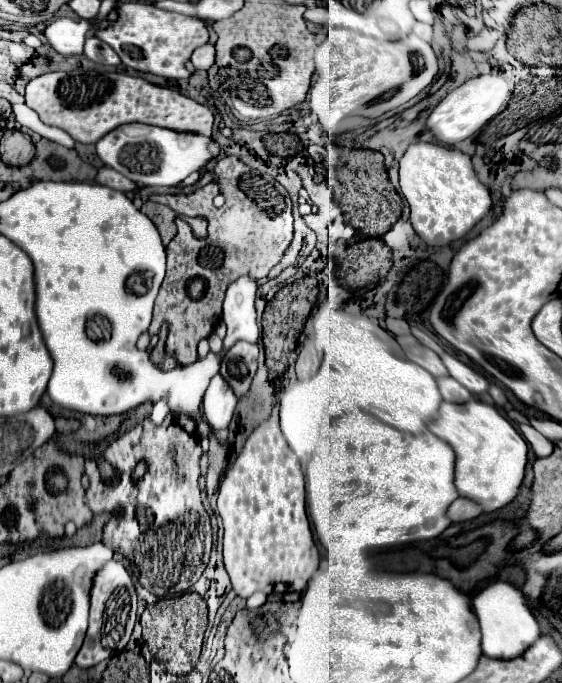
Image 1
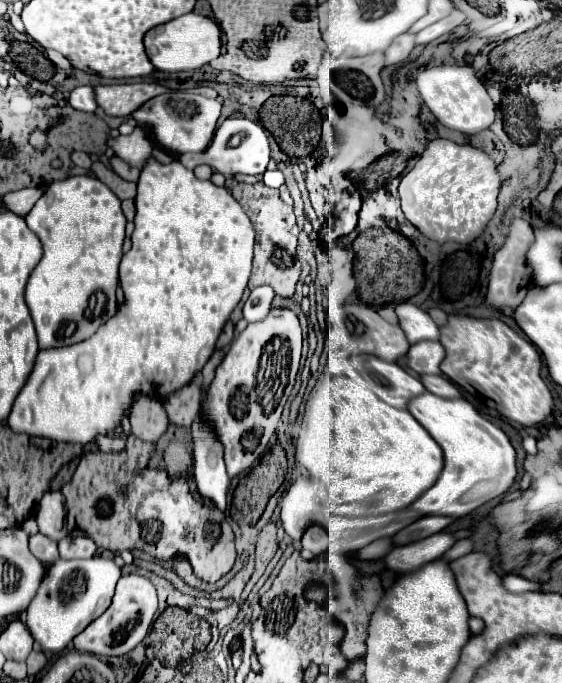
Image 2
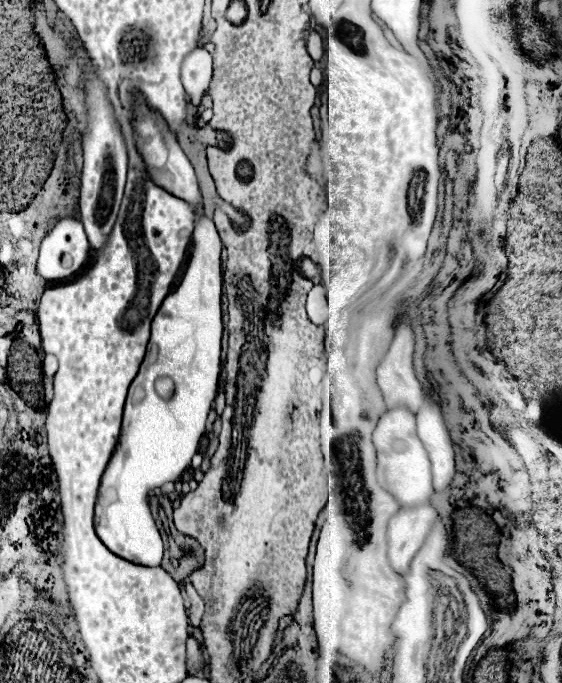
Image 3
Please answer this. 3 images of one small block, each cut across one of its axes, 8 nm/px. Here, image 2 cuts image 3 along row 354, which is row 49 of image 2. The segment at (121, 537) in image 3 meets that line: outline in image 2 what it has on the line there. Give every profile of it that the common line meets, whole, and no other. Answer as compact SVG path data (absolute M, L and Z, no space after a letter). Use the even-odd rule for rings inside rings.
M184 14L166 24L160 24L146 32L144 46L150 62L156 70L162 72L180 72L180 70L198 70L204 64L212 62L220 56L220 28L206 16L200 14Z

